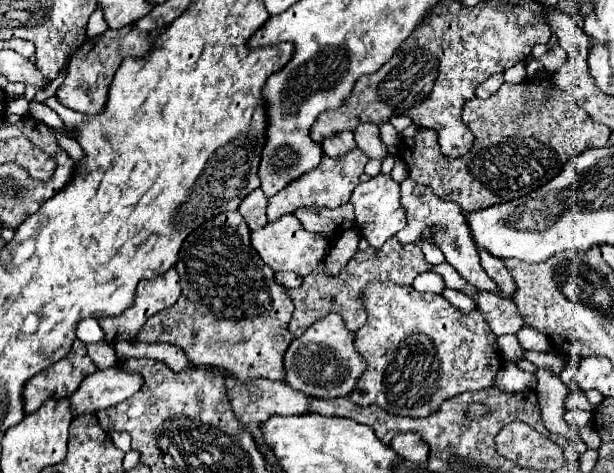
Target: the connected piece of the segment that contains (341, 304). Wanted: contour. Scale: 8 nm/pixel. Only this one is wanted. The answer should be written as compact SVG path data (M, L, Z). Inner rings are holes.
M395 236L389 238L381 246L381 250L375 250L375 248L357 250L353 254L353 258L349 260L349 264L339 272L339 276L327 276L327 272L325 272L325 258L321 258L319 266L309 276L303 278L303 284L299 288L295 288L295 290L289 288L287 290L287 296L295 304L289 330L291 330L291 334L295 338L299 338L315 320L319 320L327 312L337 312L337 314L343 316L345 326L355 332L367 320L365 310L361 306L361 298L359 298L359 294L367 286L367 282L371 282L371 280L381 280L381 282L391 280L391 282L401 284L401 286L411 286L417 274L429 272L429 270L433 270L433 266L427 264L423 252L415 244L401 244Z

